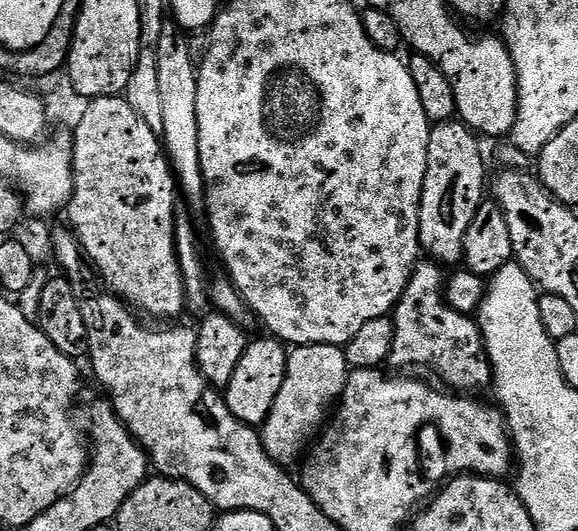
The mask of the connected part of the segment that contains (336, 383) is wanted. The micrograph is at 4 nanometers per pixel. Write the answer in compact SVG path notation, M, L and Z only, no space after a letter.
M311 344L299 345L287 355L284 385L260 428L265 452L277 464L288 466L301 454L306 442L321 429L328 408L341 399L350 373L343 352L337 345Z

